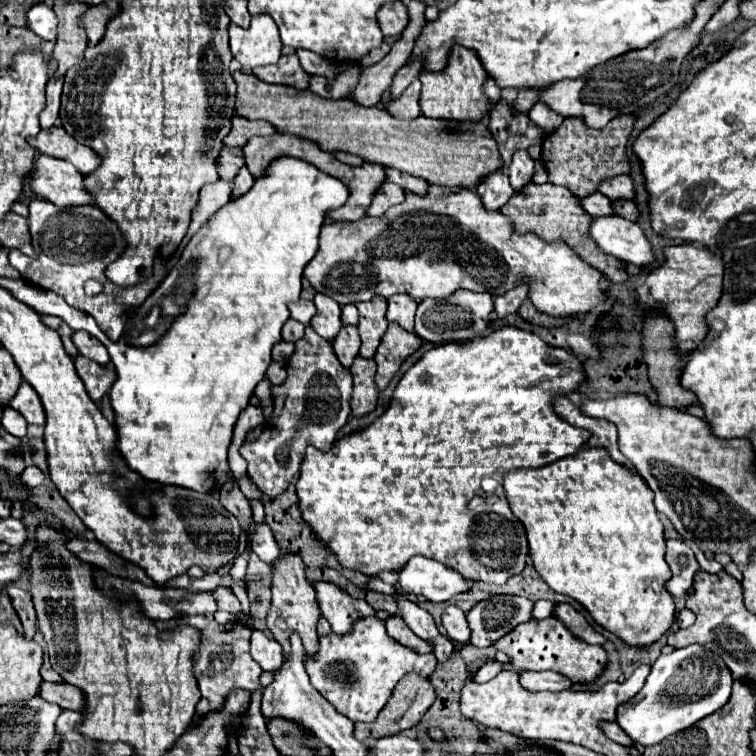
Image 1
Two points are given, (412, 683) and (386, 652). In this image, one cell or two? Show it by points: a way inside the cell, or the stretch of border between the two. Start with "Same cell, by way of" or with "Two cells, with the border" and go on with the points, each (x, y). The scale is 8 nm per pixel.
Two cells, with the border (355, 724), (375, 721), (378, 718), (378, 713), (388, 704), (396, 685), (408, 673), (419, 673), (422, 674), (422, 677), (428, 676)

